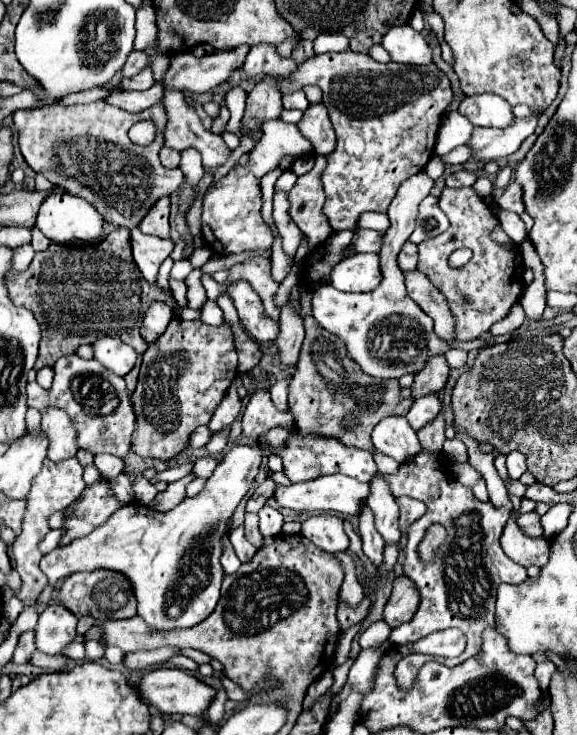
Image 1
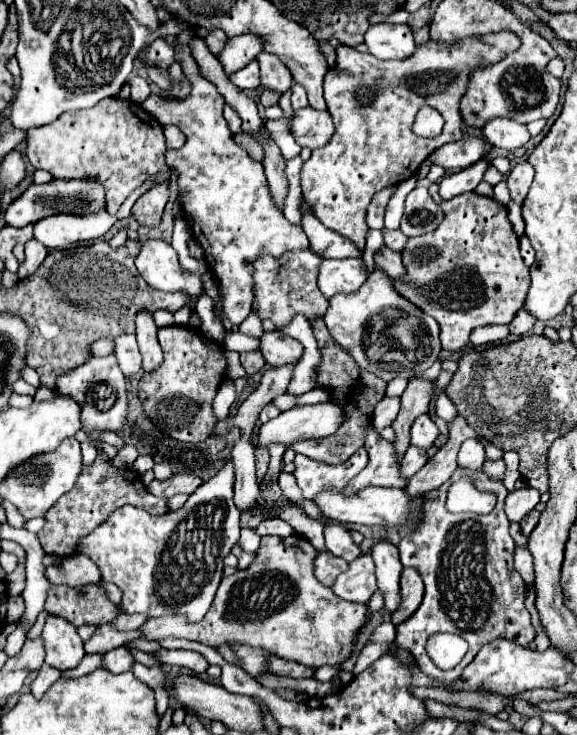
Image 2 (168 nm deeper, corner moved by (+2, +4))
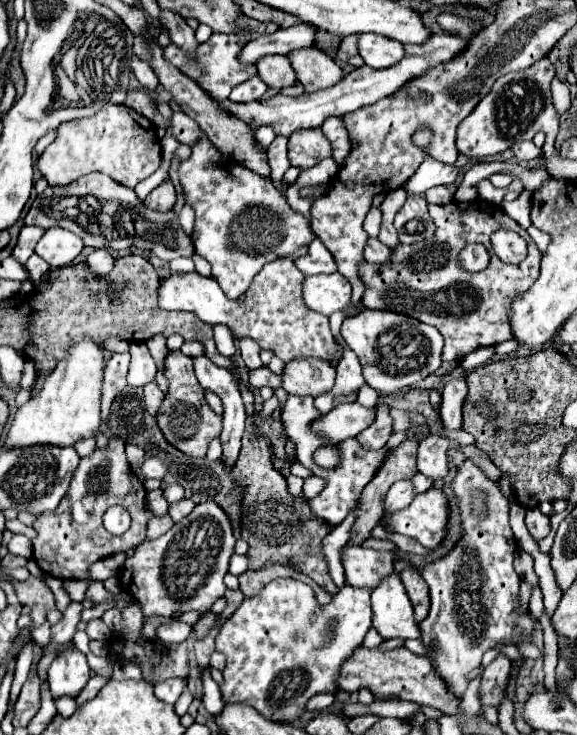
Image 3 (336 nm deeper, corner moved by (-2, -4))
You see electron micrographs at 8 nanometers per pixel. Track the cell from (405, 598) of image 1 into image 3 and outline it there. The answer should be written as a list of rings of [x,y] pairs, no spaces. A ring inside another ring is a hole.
[[[408,567],[400,573],[400,579],[406,587],[406,593],[414,605],[414,619],[420,623],[426,615],[428,615],[428,607],[430,607],[430,599],[428,599],[428,585],[426,581],[422,581],[420,573],[414,567]]]

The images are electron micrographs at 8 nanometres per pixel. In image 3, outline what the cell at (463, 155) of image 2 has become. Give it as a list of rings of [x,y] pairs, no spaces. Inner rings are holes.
[[[430,155],[430,157],[424,157],[424,163],[418,167],[414,177],[410,177],[404,189],[408,195],[424,195],[424,191],[428,191],[430,187],[452,185],[458,175],[460,175],[460,169],[456,165],[442,163]]]

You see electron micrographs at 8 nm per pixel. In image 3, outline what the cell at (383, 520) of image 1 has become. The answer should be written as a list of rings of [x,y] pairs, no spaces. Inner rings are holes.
[[[398,573],[386,575],[380,581],[380,585],[372,591],[372,625],[378,629],[382,639],[392,639],[392,637],[418,639],[418,623],[414,621],[412,605],[410,605],[408,593],[406,593]]]

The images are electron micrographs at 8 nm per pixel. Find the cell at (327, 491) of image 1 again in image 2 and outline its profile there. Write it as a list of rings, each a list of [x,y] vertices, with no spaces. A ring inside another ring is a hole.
[[[366,487],[364,491],[344,497],[340,491],[322,491],[316,497],[316,505],[320,511],[342,523],[358,523],[358,525],[380,525],[380,527],[398,527],[406,525],[410,519],[410,497],[406,489],[384,489],[384,487]]]

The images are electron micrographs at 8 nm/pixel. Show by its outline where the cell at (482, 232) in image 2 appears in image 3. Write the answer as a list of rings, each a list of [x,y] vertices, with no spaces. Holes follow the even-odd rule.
[[[482,199],[470,201],[470,203],[458,203],[452,201],[448,205],[428,205],[428,211],[436,223],[436,233],[432,239],[414,243],[414,245],[398,245],[398,249],[392,249],[392,261],[390,265],[370,265],[362,263],[362,281],[366,283],[364,291],[364,307],[368,309],[388,309],[394,313],[404,313],[408,317],[414,317],[422,323],[434,325],[444,335],[444,361],[460,361],[468,353],[472,353],[478,347],[484,345],[498,345],[502,341],[512,339],[512,327],[510,327],[510,307],[516,297],[520,297],[524,291],[530,289],[530,285],[538,279],[540,273],[540,253],[536,249],[536,243],[530,239],[528,233],[510,219],[498,205],[486,203]],[[498,229],[510,229],[518,233],[528,243],[528,255],[522,263],[510,265],[500,261],[500,257],[494,253],[490,245],[490,235]],[[470,243],[482,243],[490,253],[490,265],[484,271],[470,273],[462,269],[460,265],[460,251]]]

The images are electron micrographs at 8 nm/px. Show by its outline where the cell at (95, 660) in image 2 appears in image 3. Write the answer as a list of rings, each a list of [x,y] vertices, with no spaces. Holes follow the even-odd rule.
[[[60,697],[58,701],[54,699],[54,705],[62,717],[70,717],[76,711],[76,697]]]

